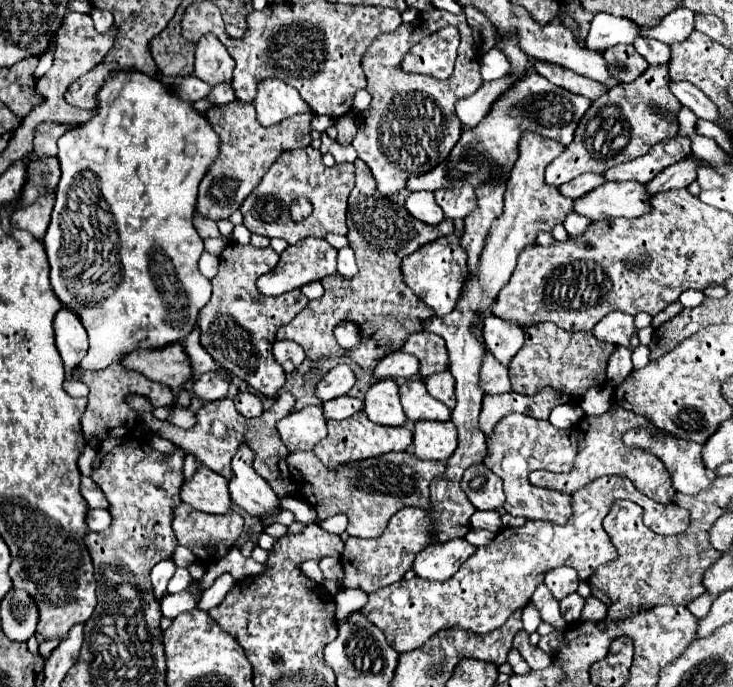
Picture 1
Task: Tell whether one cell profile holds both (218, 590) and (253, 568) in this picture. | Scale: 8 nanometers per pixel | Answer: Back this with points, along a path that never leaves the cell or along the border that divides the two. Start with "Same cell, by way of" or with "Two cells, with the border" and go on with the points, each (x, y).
Two cells, with the border (204, 590), (207, 590), (217, 580), (217, 577), (220, 577), (222, 574), (225, 573), (230, 573), (236, 579), (236, 581)

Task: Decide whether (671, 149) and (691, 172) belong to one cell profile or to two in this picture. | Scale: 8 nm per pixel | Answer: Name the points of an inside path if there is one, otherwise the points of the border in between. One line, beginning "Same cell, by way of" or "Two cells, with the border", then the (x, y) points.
Two cells, with the border (645, 185), (667, 167), (691, 157)

